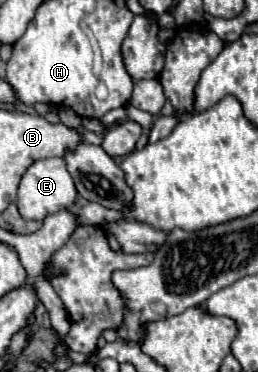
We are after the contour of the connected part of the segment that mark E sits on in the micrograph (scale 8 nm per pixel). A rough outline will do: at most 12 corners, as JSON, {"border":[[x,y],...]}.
{"border":[[64,158],[36,160],[18,186],[26,220],[70,208]]}

